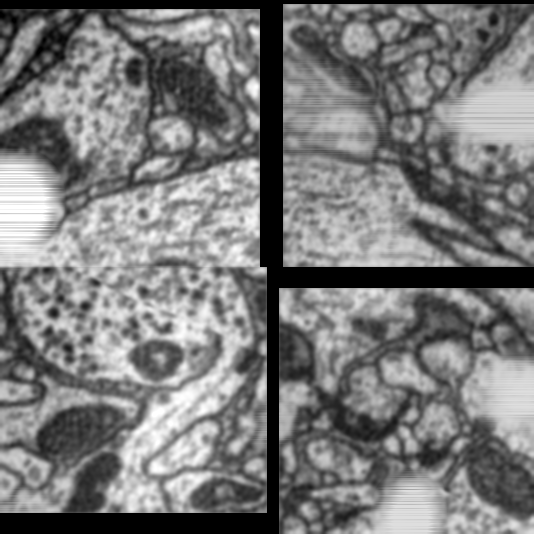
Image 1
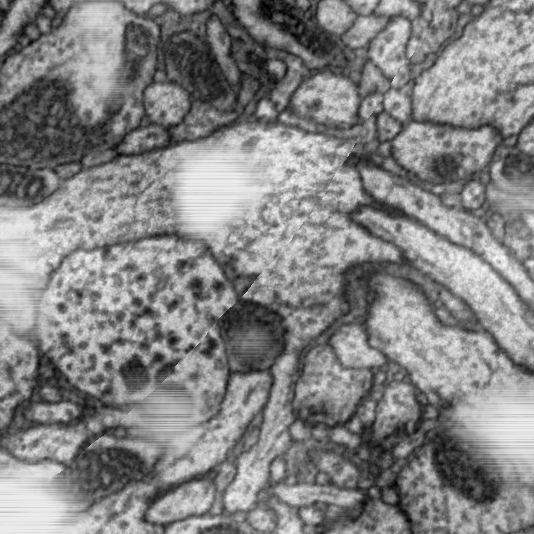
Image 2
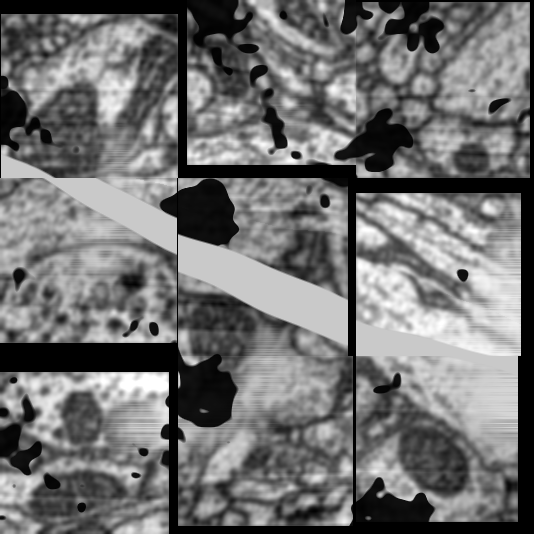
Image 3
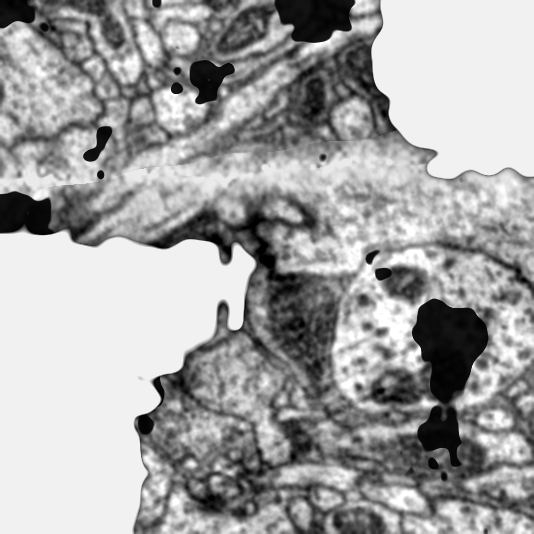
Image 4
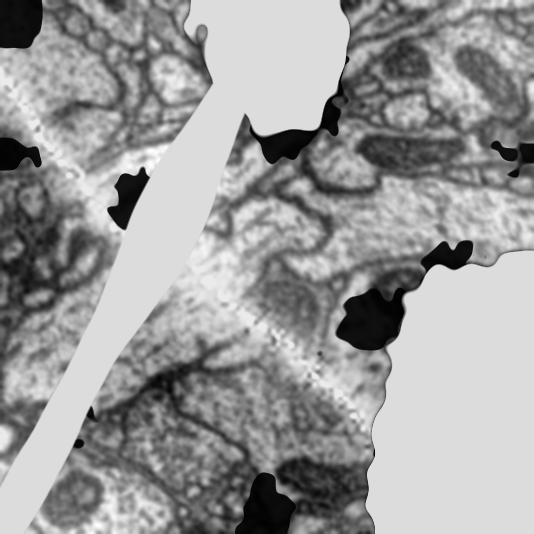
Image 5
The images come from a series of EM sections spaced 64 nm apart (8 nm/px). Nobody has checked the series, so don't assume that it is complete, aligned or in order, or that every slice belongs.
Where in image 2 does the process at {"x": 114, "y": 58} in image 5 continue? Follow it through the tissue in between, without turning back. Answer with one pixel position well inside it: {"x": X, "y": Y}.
{"x": 397, "y": 105}

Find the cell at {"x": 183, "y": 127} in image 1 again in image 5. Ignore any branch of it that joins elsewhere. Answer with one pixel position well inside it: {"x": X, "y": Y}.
{"x": 407, "y": 112}

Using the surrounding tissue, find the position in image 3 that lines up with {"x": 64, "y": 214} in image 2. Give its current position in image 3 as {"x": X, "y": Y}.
{"x": 25, "y": 217}

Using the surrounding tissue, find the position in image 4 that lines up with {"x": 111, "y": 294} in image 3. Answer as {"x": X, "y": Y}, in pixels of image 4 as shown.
{"x": 424, "y": 292}

